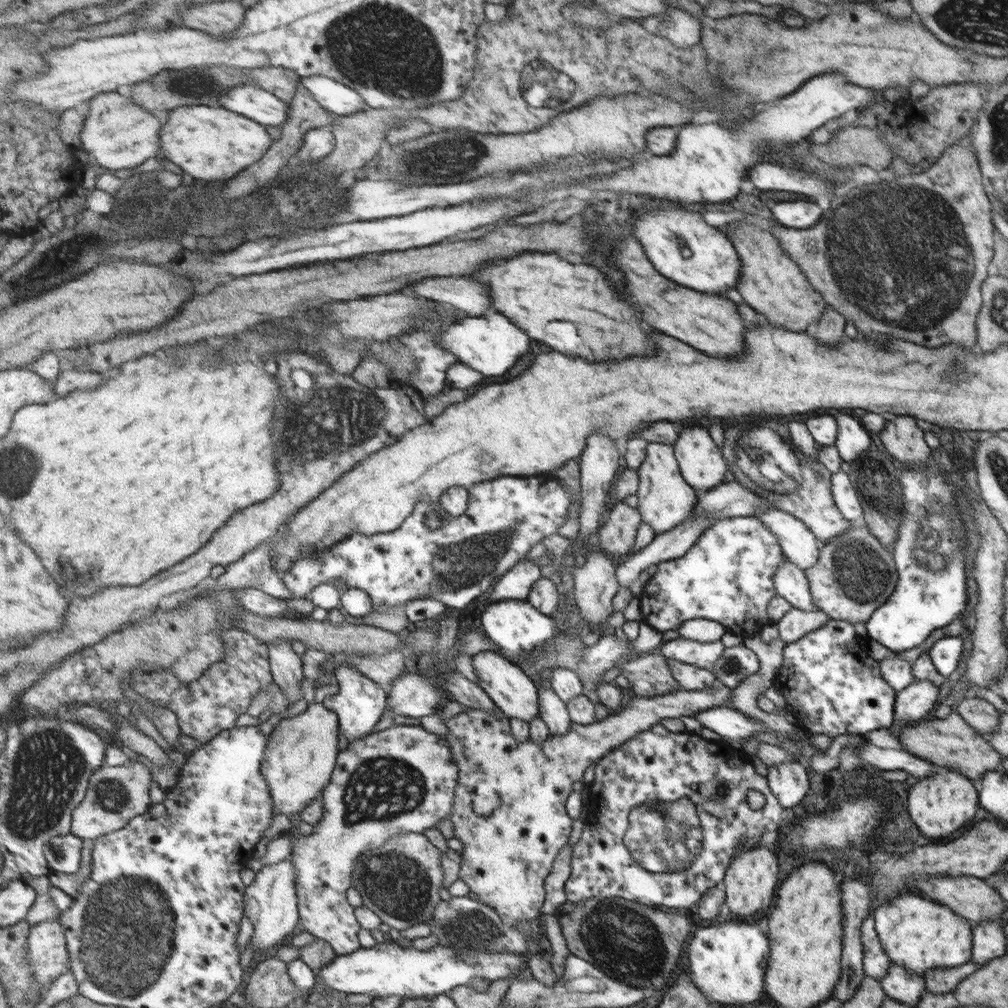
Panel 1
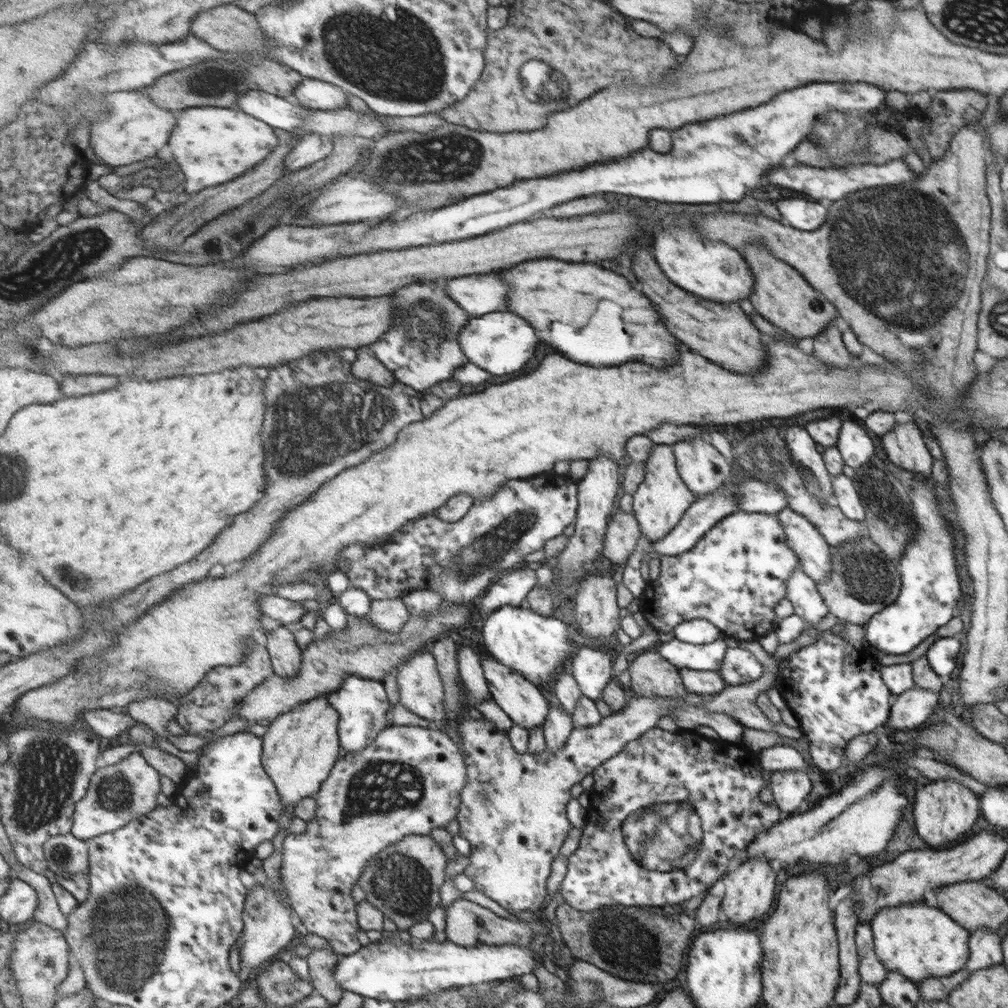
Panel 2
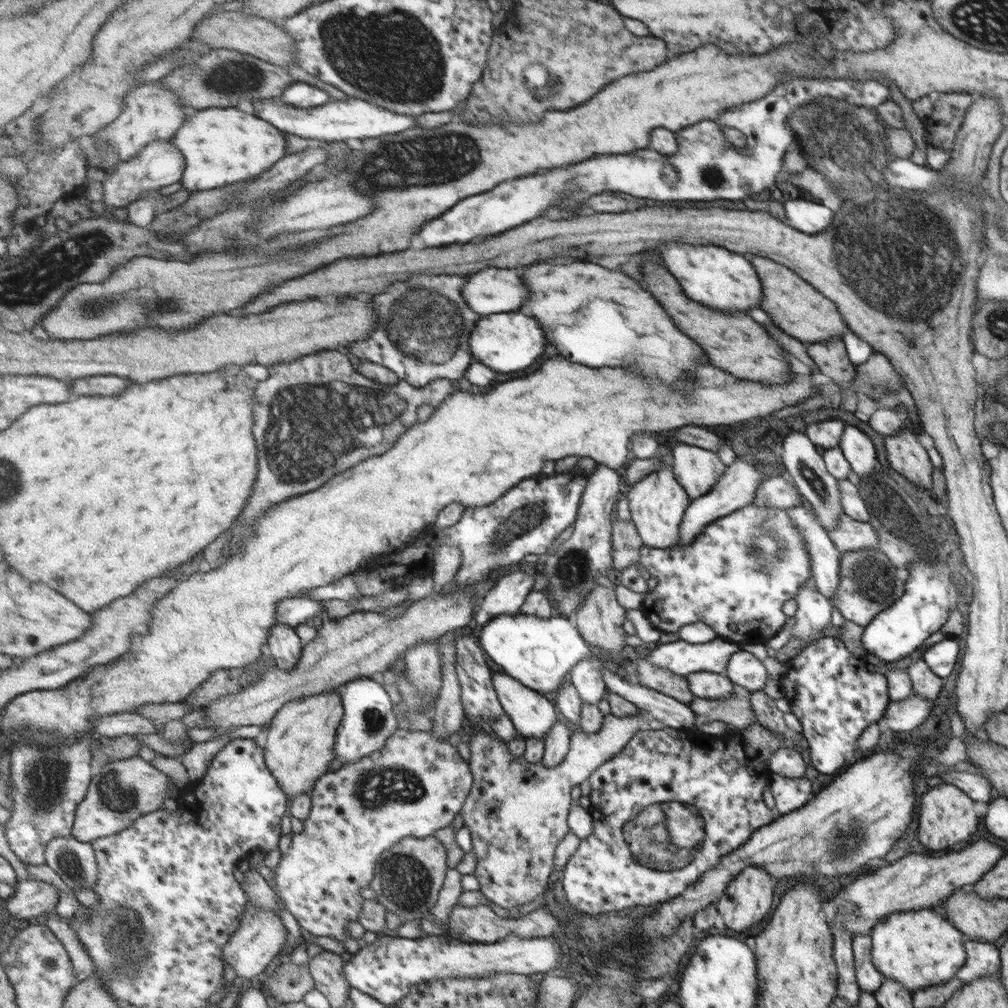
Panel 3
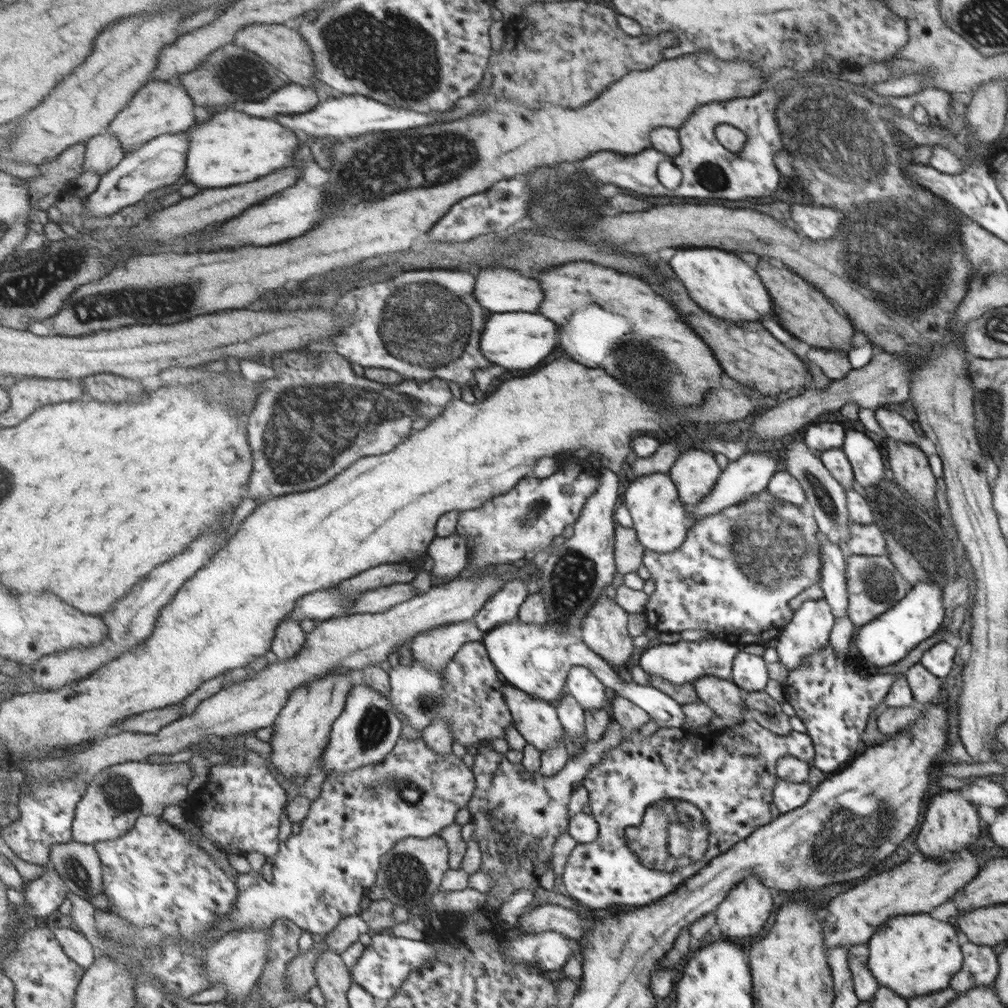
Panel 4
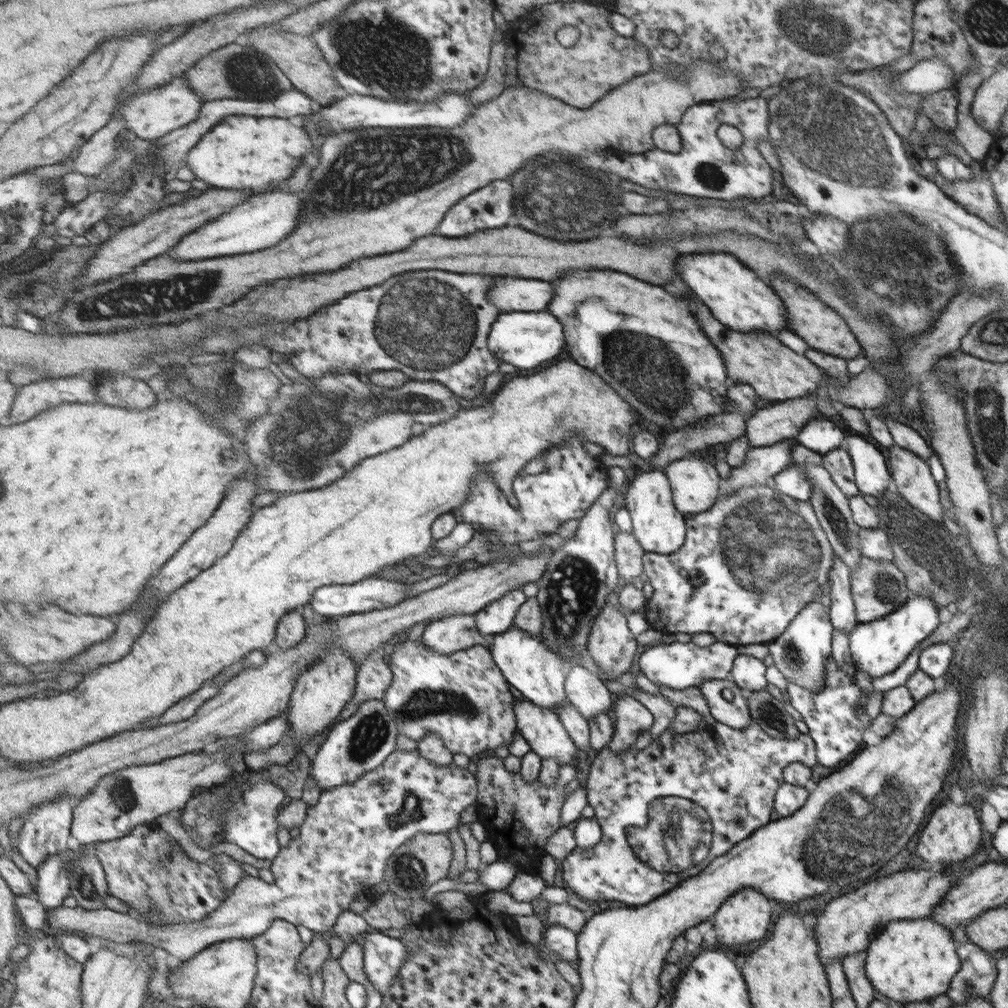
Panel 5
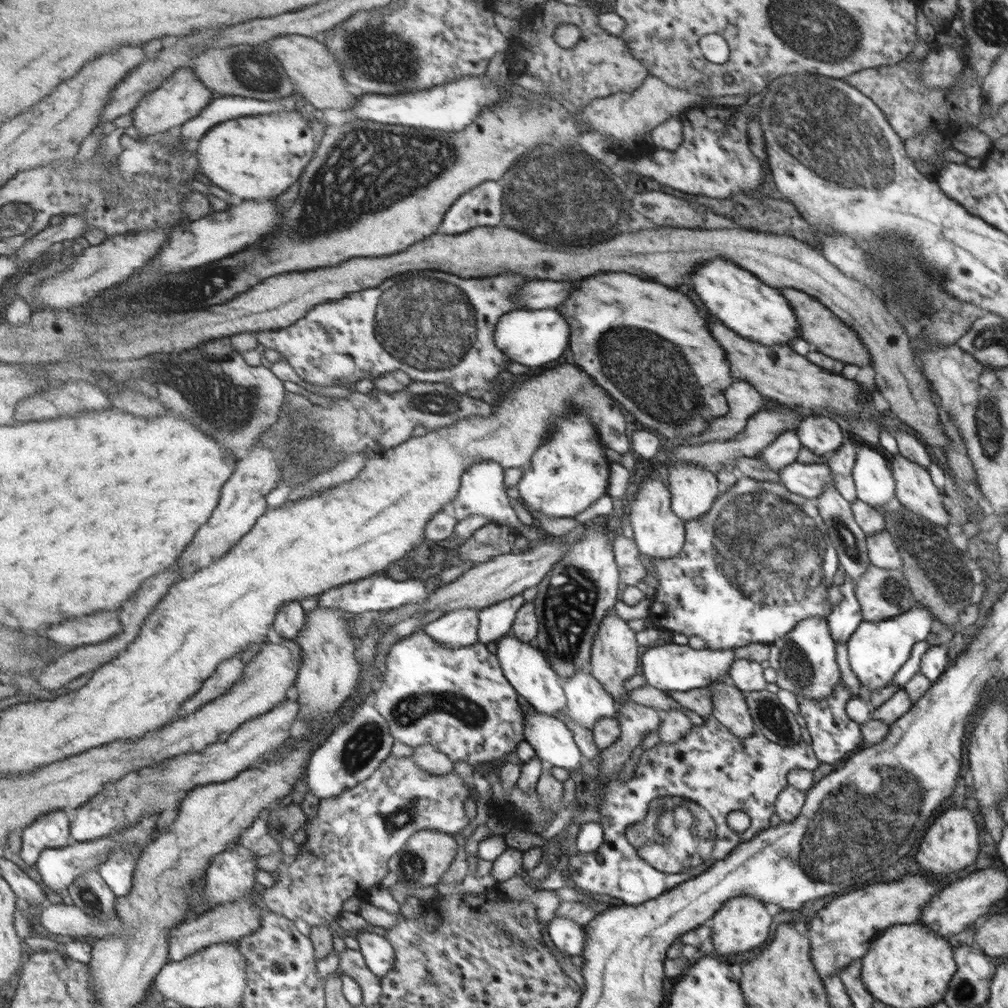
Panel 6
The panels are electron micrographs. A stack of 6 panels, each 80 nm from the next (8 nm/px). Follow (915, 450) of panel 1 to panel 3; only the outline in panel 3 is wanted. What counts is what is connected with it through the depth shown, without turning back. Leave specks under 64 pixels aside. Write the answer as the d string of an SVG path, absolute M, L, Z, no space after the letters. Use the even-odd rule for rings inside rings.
M910 425L896 435L884 436L883 444L887 462L895 472L917 488L931 490L931 464Z

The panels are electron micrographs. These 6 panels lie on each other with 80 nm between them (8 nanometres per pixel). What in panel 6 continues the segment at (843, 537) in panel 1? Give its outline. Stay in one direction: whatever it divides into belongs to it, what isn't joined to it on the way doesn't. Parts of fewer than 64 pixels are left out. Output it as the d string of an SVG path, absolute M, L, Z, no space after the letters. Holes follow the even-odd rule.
M869 564L853 589L862 620L871 623L901 615L915 603L907 581L897 569Z

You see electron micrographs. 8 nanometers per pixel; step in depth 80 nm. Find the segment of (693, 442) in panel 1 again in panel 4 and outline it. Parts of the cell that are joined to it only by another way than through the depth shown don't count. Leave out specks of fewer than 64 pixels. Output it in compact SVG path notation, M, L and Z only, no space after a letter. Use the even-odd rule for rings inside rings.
M702 447L681 448L666 473L680 501L693 508L713 492L721 471L714 455Z

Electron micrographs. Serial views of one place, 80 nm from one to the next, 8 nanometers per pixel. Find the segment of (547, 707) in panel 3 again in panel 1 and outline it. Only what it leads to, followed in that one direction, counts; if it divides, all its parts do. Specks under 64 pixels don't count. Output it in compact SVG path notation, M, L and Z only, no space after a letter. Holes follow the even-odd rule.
M493 651L480 652L472 659L478 676L478 684L507 717L511 720L521 719L530 724L537 715L540 715L537 680L530 677L518 664L511 662L503 654Z

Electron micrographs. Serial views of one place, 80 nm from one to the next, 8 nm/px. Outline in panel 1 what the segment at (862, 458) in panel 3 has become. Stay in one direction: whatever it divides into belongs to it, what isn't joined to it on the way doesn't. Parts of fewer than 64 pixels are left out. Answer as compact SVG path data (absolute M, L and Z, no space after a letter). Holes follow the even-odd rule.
M835 414L837 422L837 442L833 445L838 455L851 464L874 440L858 420L847 414Z

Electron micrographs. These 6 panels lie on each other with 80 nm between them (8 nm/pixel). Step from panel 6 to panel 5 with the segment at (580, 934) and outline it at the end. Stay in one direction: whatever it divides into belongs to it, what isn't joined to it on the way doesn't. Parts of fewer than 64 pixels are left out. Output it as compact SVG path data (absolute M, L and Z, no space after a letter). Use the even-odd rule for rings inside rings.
M553 924L545 932L544 946L536 947L536 950L551 963L559 960L575 961L577 960L576 936L573 930Z

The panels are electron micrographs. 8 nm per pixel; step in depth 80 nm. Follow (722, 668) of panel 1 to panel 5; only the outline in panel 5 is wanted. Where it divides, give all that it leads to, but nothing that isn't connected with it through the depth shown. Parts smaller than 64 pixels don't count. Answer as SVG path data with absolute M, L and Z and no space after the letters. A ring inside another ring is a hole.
M740 654L733 659L728 679L738 685L744 693L763 691L767 683L764 677L765 667L762 660Z

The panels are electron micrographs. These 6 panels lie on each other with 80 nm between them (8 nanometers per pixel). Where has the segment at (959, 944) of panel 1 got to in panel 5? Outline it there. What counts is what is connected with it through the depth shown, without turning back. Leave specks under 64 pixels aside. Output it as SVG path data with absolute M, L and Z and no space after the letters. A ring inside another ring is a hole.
M929 917L894 920L887 923L866 948L864 973L871 986L879 994L905 1006L908 1002L921 1002L943 994L948 989L951 977L959 970L959 957L951 942L951 931Z

